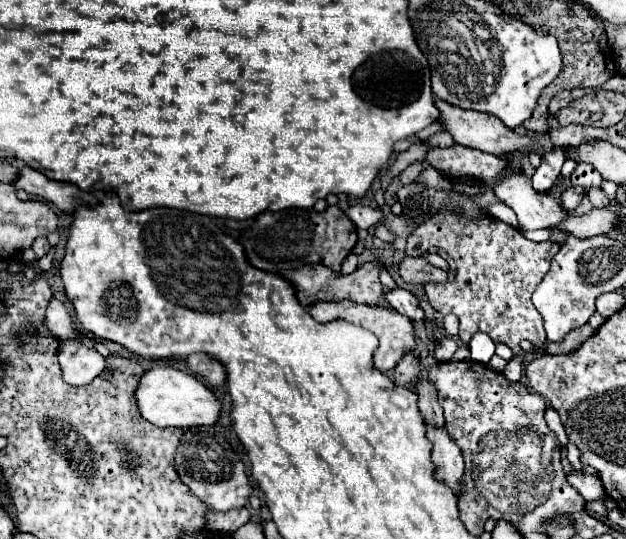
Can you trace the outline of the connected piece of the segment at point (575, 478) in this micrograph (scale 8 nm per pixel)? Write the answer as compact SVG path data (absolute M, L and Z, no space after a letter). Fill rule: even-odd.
M572 471L567 476L568 483L577 489L585 501L601 499L605 495L605 489L597 475L586 475L582 471Z

